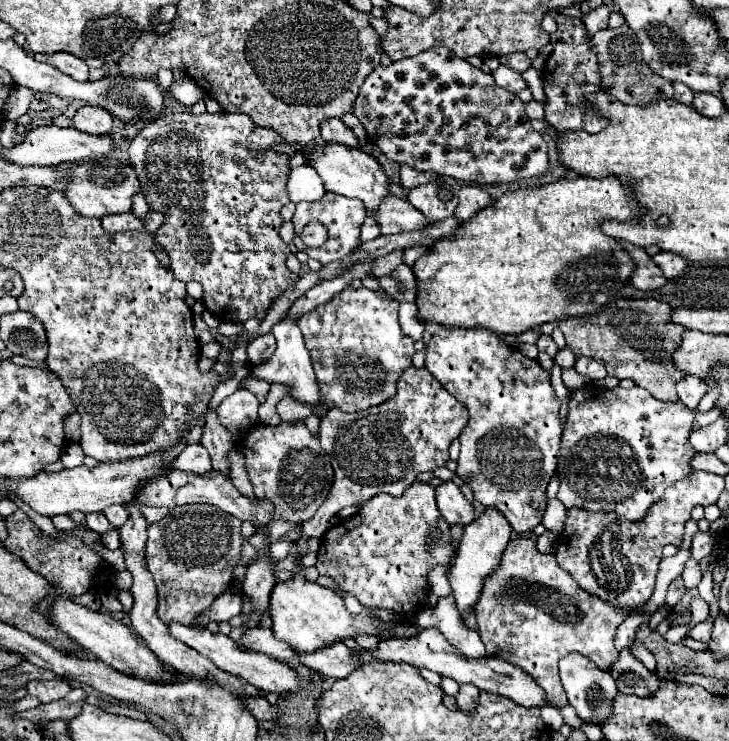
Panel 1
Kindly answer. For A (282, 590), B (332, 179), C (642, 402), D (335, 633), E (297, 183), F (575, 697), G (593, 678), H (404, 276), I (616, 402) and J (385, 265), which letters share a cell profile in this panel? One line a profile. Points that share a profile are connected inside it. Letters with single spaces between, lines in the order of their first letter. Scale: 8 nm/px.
A D
B
C I
E
F G
H
J

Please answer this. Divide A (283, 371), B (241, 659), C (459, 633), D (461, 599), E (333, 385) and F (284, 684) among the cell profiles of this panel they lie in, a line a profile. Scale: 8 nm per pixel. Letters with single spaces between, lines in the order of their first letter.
A
B F
C
D
E

